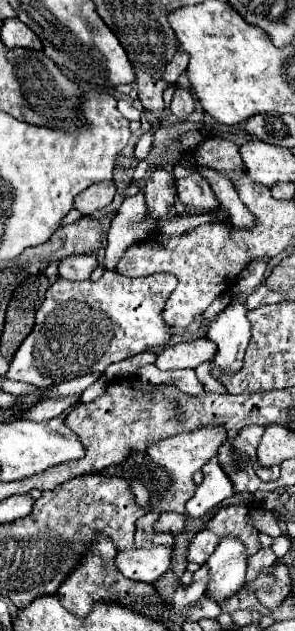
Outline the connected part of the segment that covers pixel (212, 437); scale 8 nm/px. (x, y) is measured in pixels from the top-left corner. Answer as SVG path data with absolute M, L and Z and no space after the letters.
M199 427L197 431L191 431L191 433L181 433L181 435L175 435L175 437L169 437L169 439L163 439L163 441L157 441L155 445L151 445L151 449L147 449L147 455L149 459L165 469L171 477L171 483L165 491L161 491L159 495L151 495L149 499L149 507L145 507L145 513L149 511L157 511L157 513L165 513L165 511L177 511L177 513L183 513L185 511L185 503L189 501L189 497L195 493L197 485L193 483L193 473L201 471L201 467L211 459L215 457L219 445L227 439L227 431L223 427Z

